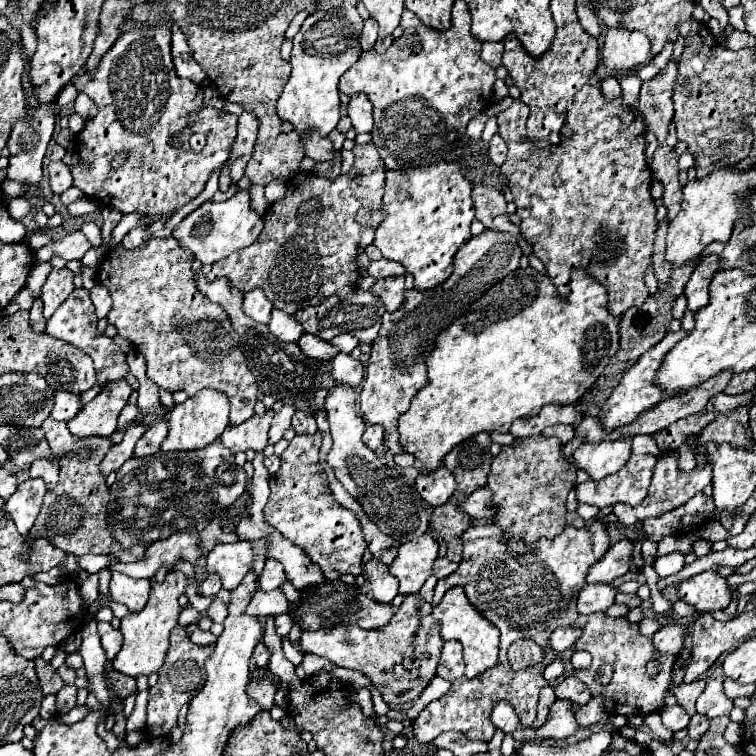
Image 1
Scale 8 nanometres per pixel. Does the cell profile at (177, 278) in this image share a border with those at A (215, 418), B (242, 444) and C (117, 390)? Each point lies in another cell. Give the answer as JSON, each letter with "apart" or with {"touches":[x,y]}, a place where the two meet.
{"A":{"touches":[222,392]},"B":{"touches":[241,422]},"C":"apart"}

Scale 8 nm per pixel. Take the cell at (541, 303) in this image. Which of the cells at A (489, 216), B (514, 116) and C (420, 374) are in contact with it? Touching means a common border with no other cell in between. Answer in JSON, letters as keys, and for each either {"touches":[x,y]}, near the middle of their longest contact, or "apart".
{"A":"apart","B":{"touches":[597,281]},"C":{"touches":[432,351]}}

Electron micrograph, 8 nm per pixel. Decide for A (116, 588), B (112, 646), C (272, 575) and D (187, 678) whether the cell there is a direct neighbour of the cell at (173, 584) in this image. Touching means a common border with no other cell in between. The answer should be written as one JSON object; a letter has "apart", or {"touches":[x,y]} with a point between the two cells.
{"A":{"touches":[146,601]},"B":{"touches":[121,646]},"C":"apart","D":{"touches":[167,648]}}

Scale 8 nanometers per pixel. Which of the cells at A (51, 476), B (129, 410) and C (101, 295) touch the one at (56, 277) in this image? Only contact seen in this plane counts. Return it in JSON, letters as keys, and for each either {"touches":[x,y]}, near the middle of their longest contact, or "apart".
{"A":"apart","B":"apart","C":"apart"}

